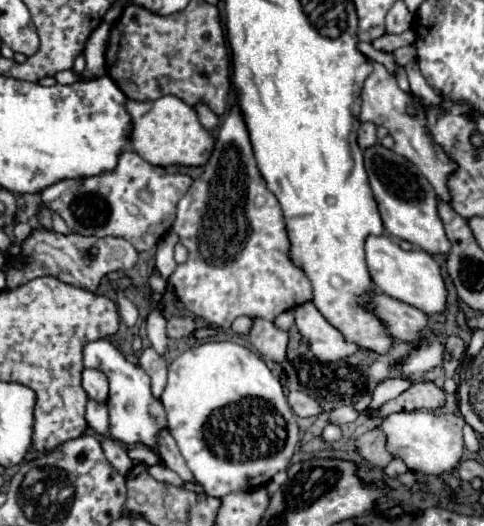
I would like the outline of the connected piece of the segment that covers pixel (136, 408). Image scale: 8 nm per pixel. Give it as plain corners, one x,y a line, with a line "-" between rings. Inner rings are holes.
94,340
84,344
84,366
86,368
96,368
102,370
109,381
108,410
110,410
110,434
112,438
116,438
118,442
124,444
134,444
134,436
138,436
140,442
144,442
146,446
150,446
156,452
156,434
162,426
166,426
166,414
160,408
160,402
156,402
152,398
150,388
150,378
148,374
140,368
134,366
130,362
126,362
126,358
118,352
118,348
114,348
108,340
-
154,400
154,414
150,414
150,402

